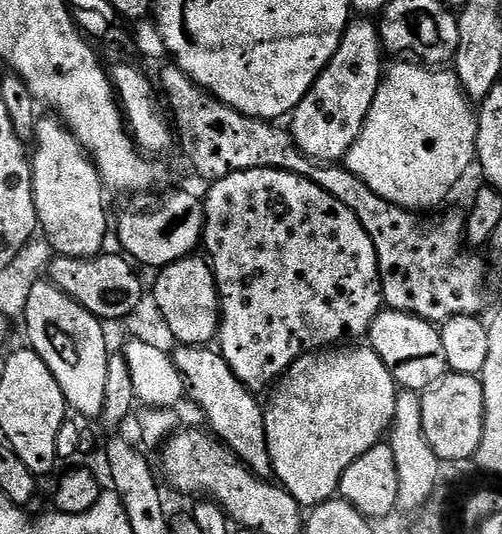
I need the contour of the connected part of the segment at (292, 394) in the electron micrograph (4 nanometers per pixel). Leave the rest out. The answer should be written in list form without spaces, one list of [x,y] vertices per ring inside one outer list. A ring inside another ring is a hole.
[[[328,347],[299,357],[280,378],[271,394],[272,402],[267,402],[264,410],[266,439],[275,480],[302,507],[315,507],[323,501],[333,500],[346,467],[381,444],[383,437],[380,436],[383,433],[385,436],[392,428],[398,386],[386,363],[378,359],[371,347],[344,348],[348,347]]]

